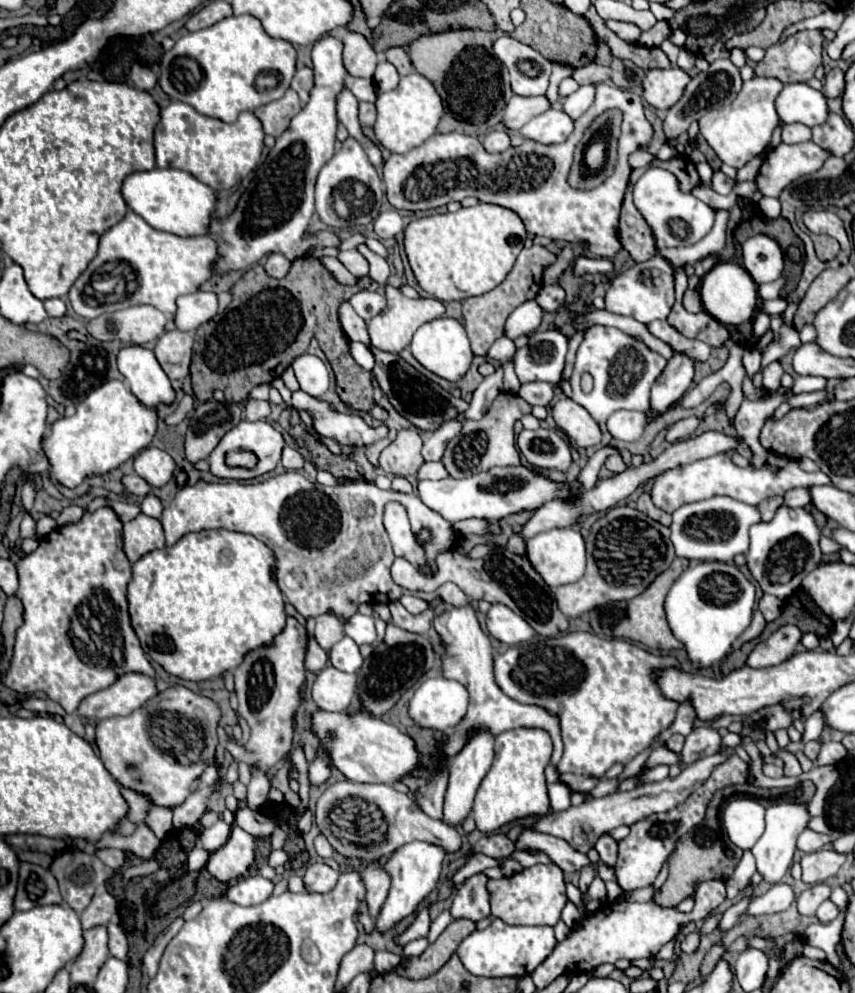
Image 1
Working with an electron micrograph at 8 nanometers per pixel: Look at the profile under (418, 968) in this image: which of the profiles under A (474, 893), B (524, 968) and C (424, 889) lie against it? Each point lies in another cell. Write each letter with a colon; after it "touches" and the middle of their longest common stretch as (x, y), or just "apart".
A: touches (466, 918)
B: touches (463, 939)
C: apart

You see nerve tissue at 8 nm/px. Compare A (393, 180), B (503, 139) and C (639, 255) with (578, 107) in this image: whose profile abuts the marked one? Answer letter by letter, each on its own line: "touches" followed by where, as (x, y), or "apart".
A: touches (590, 105)
B: apart
C: apart

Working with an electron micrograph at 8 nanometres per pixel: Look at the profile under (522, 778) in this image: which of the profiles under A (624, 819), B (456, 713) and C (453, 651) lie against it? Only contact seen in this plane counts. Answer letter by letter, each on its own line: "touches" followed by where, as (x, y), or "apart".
A: touches (543, 815)
B: apart
C: touches (528, 727)

